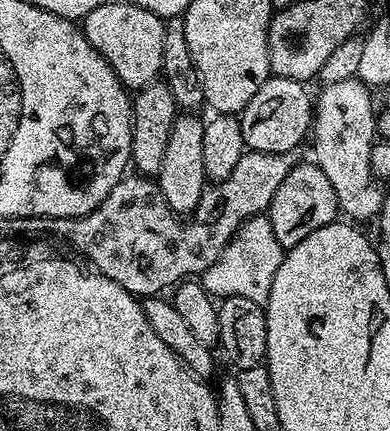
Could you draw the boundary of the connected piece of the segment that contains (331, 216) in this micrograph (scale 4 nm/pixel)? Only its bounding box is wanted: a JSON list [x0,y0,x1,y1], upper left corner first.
[268,162,340,250]

